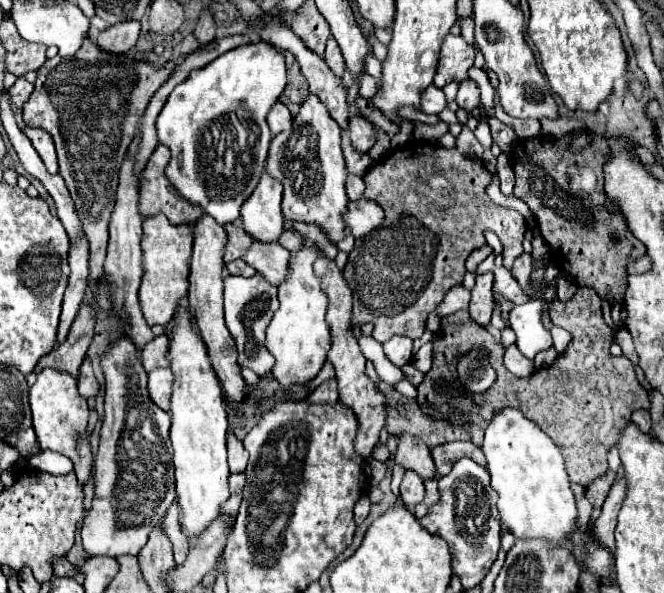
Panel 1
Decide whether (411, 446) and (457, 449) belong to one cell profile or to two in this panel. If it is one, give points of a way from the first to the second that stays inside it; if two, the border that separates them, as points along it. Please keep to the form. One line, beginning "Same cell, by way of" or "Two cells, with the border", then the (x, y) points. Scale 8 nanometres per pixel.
Two cells, with the border (431, 450), (430, 453), (432, 454), (432, 459), (435, 465), (436, 476)

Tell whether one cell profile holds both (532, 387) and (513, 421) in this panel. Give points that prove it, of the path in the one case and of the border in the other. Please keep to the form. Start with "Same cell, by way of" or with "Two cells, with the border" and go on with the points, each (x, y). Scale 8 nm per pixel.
Two cells, with the border (482, 446), (487, 424), (504, 407), (519, 409), (521, 414), (534, 421), (550, 438)

